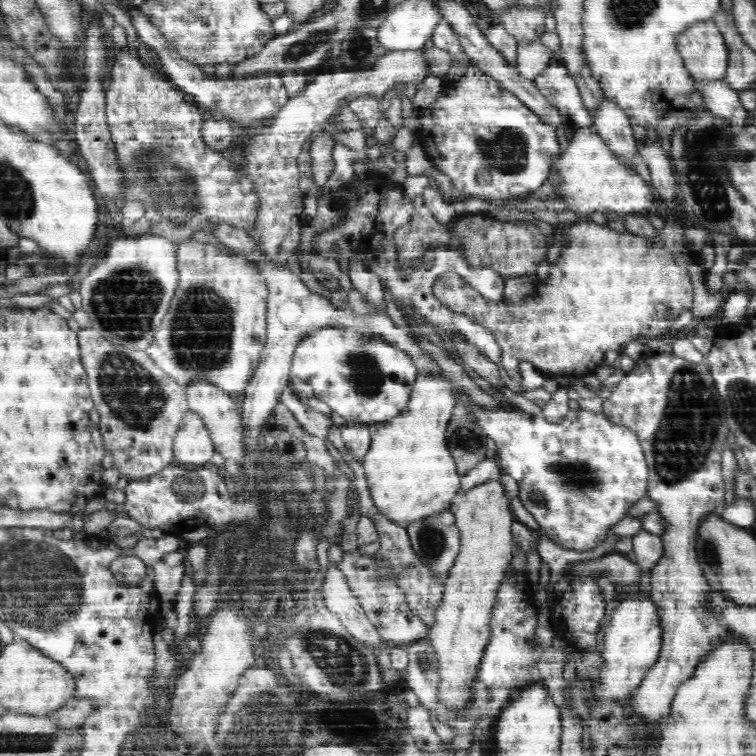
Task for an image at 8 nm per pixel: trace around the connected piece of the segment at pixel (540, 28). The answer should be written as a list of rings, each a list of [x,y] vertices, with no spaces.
[[[515,7],[500,15],[501,23],[518,42],[540,41],[546,32],[544,27],[544,11],[528,9],[528,7]]]

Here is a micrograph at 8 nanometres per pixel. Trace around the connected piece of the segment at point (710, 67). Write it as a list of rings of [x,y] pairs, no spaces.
[[[712,19],[686,29],[679,37],[686,70],[698,81],[722,81],[729,64],[729,48],[721,28]]]

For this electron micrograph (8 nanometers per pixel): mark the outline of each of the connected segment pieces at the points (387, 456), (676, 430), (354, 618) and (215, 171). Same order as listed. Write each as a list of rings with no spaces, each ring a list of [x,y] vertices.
[[[419,372],[406,408],[386,422],[371,424],[371,446],[358,464],[364,470],[374,505],[396,525],[407,527],[432,514],[452,510],[458,498],[461,476],[446,440],[447,426],[456,408],[451,388],[446,378]]]
[[[673,352],[671,353],[658,353],[656,356],[652,356],[647,358],[647,356],[640,358],[635,361],[636,368],[632,370],[632,372],[628,372],[624,378],[620,378],[620,382],[618,384],[611,384],[611,395],[608,399],[603,400],[603,407],[601,413],[604,415],[608,415],[610,419],[614,423],[622,423],[626,427],[629,427],[630,430],[633,430],[638,438],[641,439],[642,451],[644,451],[645,460],[648,464],[649,468],[649,490],[646,495],[650,500],[655,504],[656,511],[658,514],[662,515],[662,521],[666,523],[666,530],[661,534],[661,541],[664,547],[664,552],[662,558],[649,570],[651,573],[651,582],[650,586],[652,586],[651,591],[651,601],[654,602],[655,610],[657,610],[657,616],[659,618],[659,626],[661,626],[662,639],[661,644],[659,646],[659,656],[658,660],[654,663],[654,666],[648,670],[648,674],[646,674],[646,678],[643,678],[642,682],[639,683],[640,688],[636,690],[636,694],[634,694],[634,700],[632,700],[632,708],[636,710],[636,714],[634,716],[644,716],[646,720],[641,720],[644,722],[644,728],[646,728],[646,732],[648,732],[647,722],[650,722],[650,726],[654,728],[654,722],[656,720],[660,720],[664,714],[668,714],[670,712],[670,707],[677,693],[677,688],[686,681],[689,680],[690,677],[693,676],[695,670],[699,664],[702,662],[704,658],[708,658],[710,654],[712,654],[712,650],[716,648],[716,646],[720,646],[720,644],[724,644],[724,642],[730,642],[730,640],[734,640],[734,635],[730,633],[730,631],[725,631],[718,625],[718,619],[713,614],[709,613],[709,602],[710,602],[710,591],[712,590],[709,586],[709,583],[706,580],[706,577],[703,575],[703,570],[699,565],[697,559],[696,550],[696,539],[698,536],[698,525],[706,516],[710,516],[710,514],[714,514],[719,518],[723,518],[724,510],[727,508],[726,503],[724,503],[724,495],[726,494],[726,486],[724,484],[724,476],[722,476],[722,452],[725,449],[724,444],[726,444],[726,440],[728,440],[728,430],[729,426],[726,426],[726,409],[724,406],[724,401],[722,397],[720,397],[720,393],[715,388],[715,384],[711,375],[711,370],[709,364],[703,361],[700,364],[694,364],[685,358],[680,358],[676,356]]]
[[[328,564],[328,570],[322,578],[322,595],[326,608],[338,615],[341,623],[354,638],[360,639],[368,646],[373,646],[373,650],[385,648],[385,641],[378,634],[377,628],[368,620],[339,567]]]
[[[116,48],[117,53],[110,58],[110,86],[105,95],[107,125],[117,168],[121,172],[119,199],[122,202],[144,202],[143,211],[152,220],[152,234],[166,238],[171,244],[176,240],[188,240],[198,230],[210,230],[208,226],[214,226],[216,222],[224,222],[218,226],[250,232],[259,207],[258,197],[248,177],[202,139],[200,128],[207,118],[206,112],[180,88],[164,80],[157,64],[152,63],[152,68],[146,68],[146,62],[141,58],[132,56],[128,50]]]

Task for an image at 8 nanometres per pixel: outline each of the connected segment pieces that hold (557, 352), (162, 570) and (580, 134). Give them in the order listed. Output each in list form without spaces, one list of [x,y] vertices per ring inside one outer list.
[[[667,215],[663,218],[665,225],[662,230],[657,232],[657,239],[646,239],[640,235],[629,233],[628,231],[617,232],[607,227],[607,225],[600,225],[593,221],[588,222],[587,220],[581,220],[580,223],[571,226],[572,230],[570,230],[570,228],[562,230],[561,228],[562,234],[568,234],[568,236],[570,236],[570,232],[572,232],[570,242],[564,242],[564,250],[562,250],[562,254],[560,254],[560,259],[550,266],[552,272],[550,272],[549,279],[543,283],[538,281],[535,284],[533,292],[530,292],[530,294],[528,294],[522,302],[518,302],[518,304],[506,304],[503,302],[503,299],[486,299],[484,295],[474,290],[474,287],[470,286],[456,271],[447,271],[435,279],[434,292],[436,298],[447,307],[450,307],[453,311],[469,315],[474,322],[486,327],[497,338],[497,343],[502,349],[501,364],[504,364],[502,368],[514,368],[514,366],[518,366],[518,362],[526,361],[534,365],[540,372],[546,372],[546,374],[552,376],[552,378],[560,378],[560,376],[582,378],[582,376],[592,374],[592,372],[598,370],[598,366],[604,362],[605,354],[608,350],[622,349],[622,344],[638,339],[638,336],[648,336],[648,338],[660,337],[660,334],[669,331],[670,324],[672,324],[674,318],[680,316],[685,310],[691,310],[694,289],[690,272],[690,262],[691,264],[697,264],[697,266],[701,267],[700,259],[698,253],[689,252],[686,248],[686,238],[684,234],[686,234],[685,227],[688,226],[687,223],[679,223],[672,219],[671,215]]]
[[[183,549],[166,553],[153,566],[154,585],[162,602],[174,602],[182,585],[182,577],[190,573]]]
[[[592,127],[576,129],[567,149],[559,157],[560,160],[556,159],[551,164],[562,178],[558,192],[562,194],[564,202],[574,208],[574,212],[588,214],[590,210],[610,210],[622,215],[624,212],[644,214],[653,203],[650,185],[640,177],[635,167],[620,161],[620,157],[608,148],[606,141]]]

